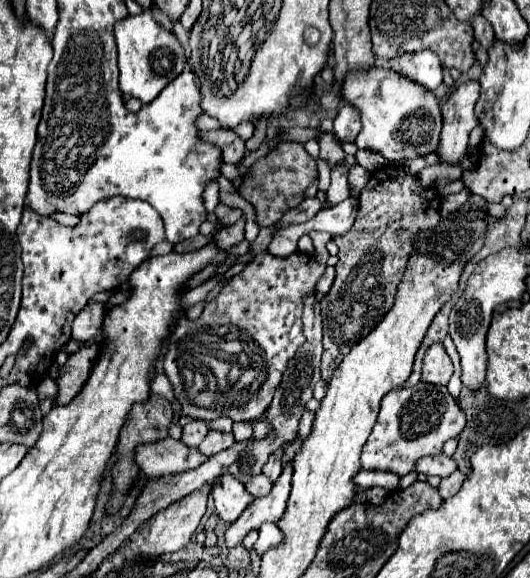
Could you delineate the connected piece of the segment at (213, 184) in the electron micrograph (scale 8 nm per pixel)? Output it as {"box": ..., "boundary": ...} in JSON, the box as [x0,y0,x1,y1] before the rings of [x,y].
{"box":[203,180,219,212],"boundary":[[[216,180],[210,181],[205,187],[205,191],[203,192],[203,199],[206,204],[205,207],[207,212],[214,212],[215,206],[219,203],[219,183]]]}

